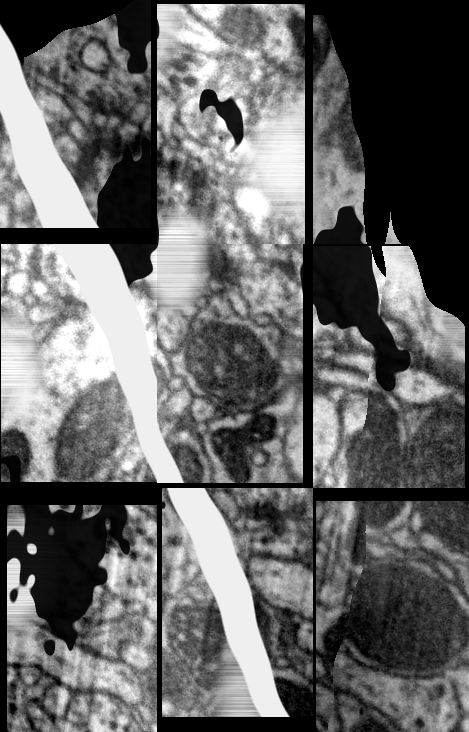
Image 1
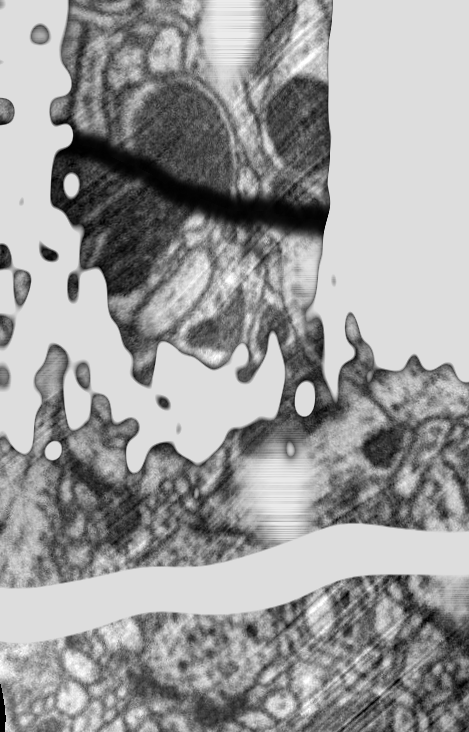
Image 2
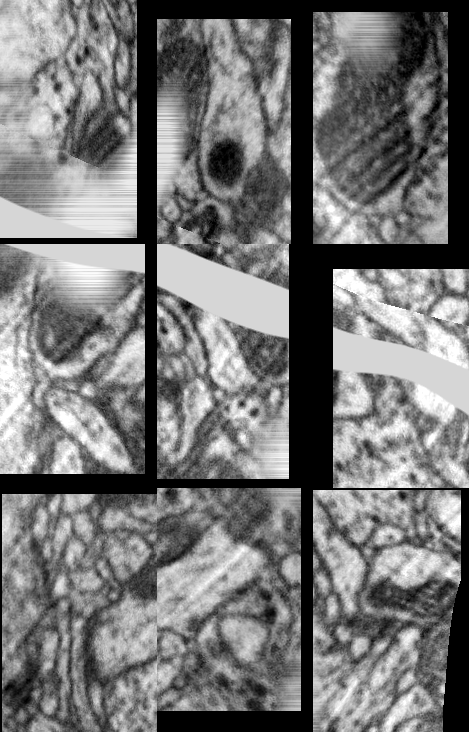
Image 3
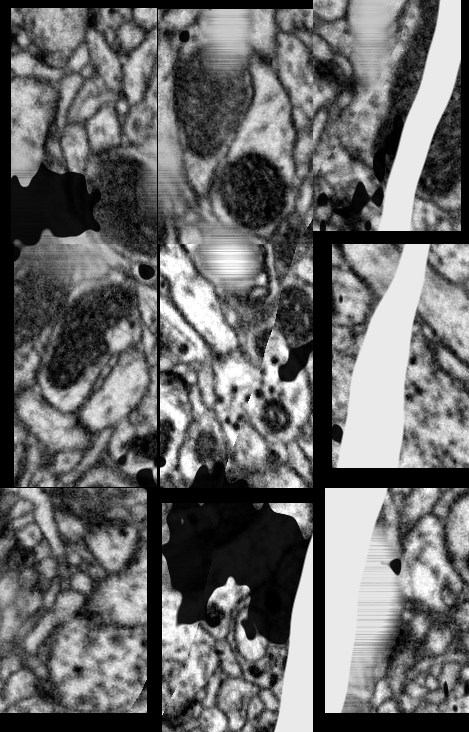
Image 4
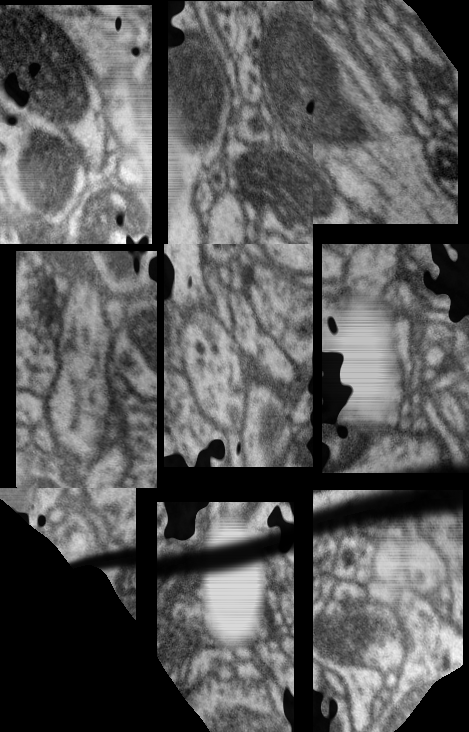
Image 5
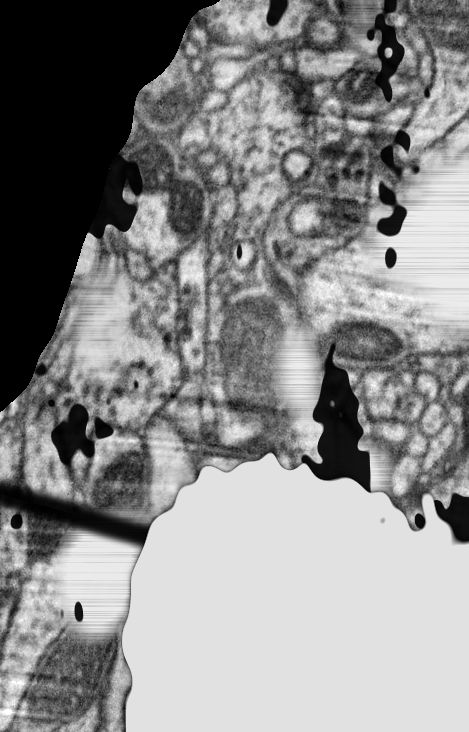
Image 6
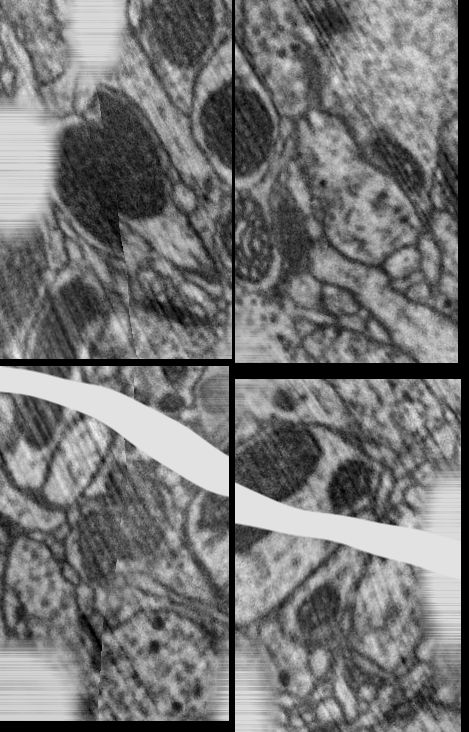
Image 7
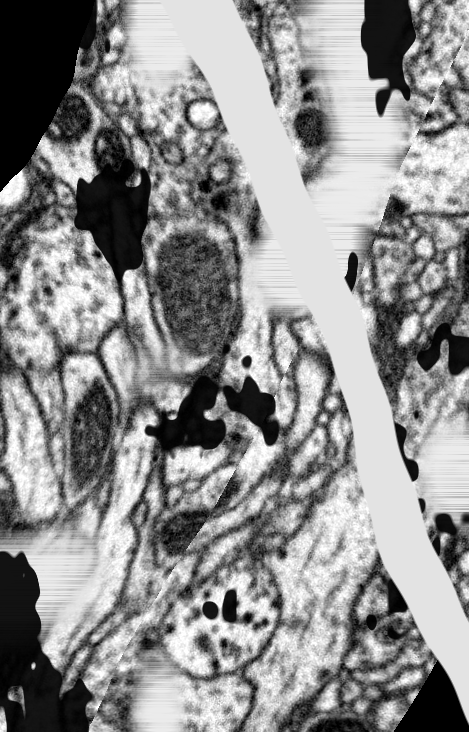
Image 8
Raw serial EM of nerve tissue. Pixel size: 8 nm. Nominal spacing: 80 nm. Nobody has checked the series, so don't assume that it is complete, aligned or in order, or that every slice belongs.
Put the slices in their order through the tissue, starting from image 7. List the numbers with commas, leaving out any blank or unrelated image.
7, 1, 2, 4, 5, 3, 6, 8

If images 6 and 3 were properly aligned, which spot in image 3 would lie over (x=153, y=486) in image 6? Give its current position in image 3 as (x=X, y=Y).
(x=240, y=354)

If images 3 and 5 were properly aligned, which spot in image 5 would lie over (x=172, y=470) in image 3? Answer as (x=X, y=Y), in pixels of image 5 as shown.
(x=295, y=375)

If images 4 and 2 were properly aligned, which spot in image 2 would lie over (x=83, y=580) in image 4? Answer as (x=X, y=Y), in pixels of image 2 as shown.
(x=176, y=508)

